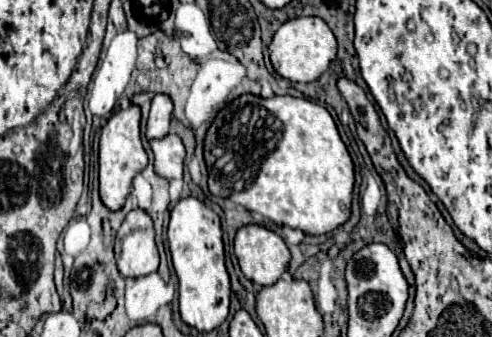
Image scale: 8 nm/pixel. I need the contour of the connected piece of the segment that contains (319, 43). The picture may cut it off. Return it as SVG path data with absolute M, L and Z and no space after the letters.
M298 16L286 20L274 34L270 46L270 62L274 70L292 82L314 82L318 80L336 58L336 38L330 26L318 16Z

